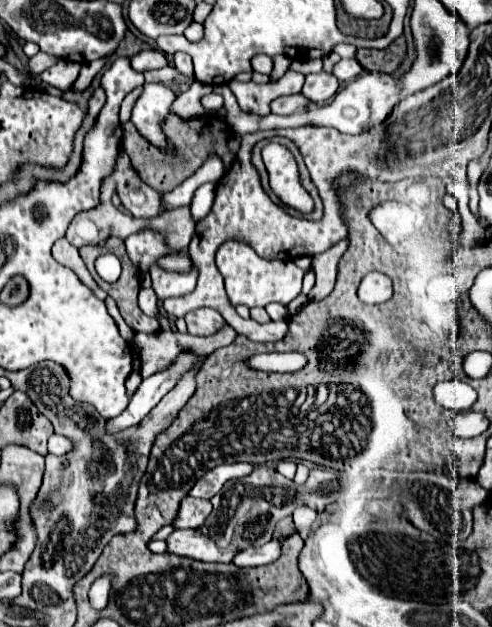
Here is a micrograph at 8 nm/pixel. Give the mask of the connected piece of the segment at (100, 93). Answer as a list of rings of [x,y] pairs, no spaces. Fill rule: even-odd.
[[[99,85],[99,87],[93,91],[93,95],[89,97],[89,109],[87,109],[85,121],[83,121],[83,131],[85,131],[85,133],[91,129],[95,117],[99,115],[99,111],[101,111],[103,105],[105,105],[105,91],[103,91],[103,87]]]

